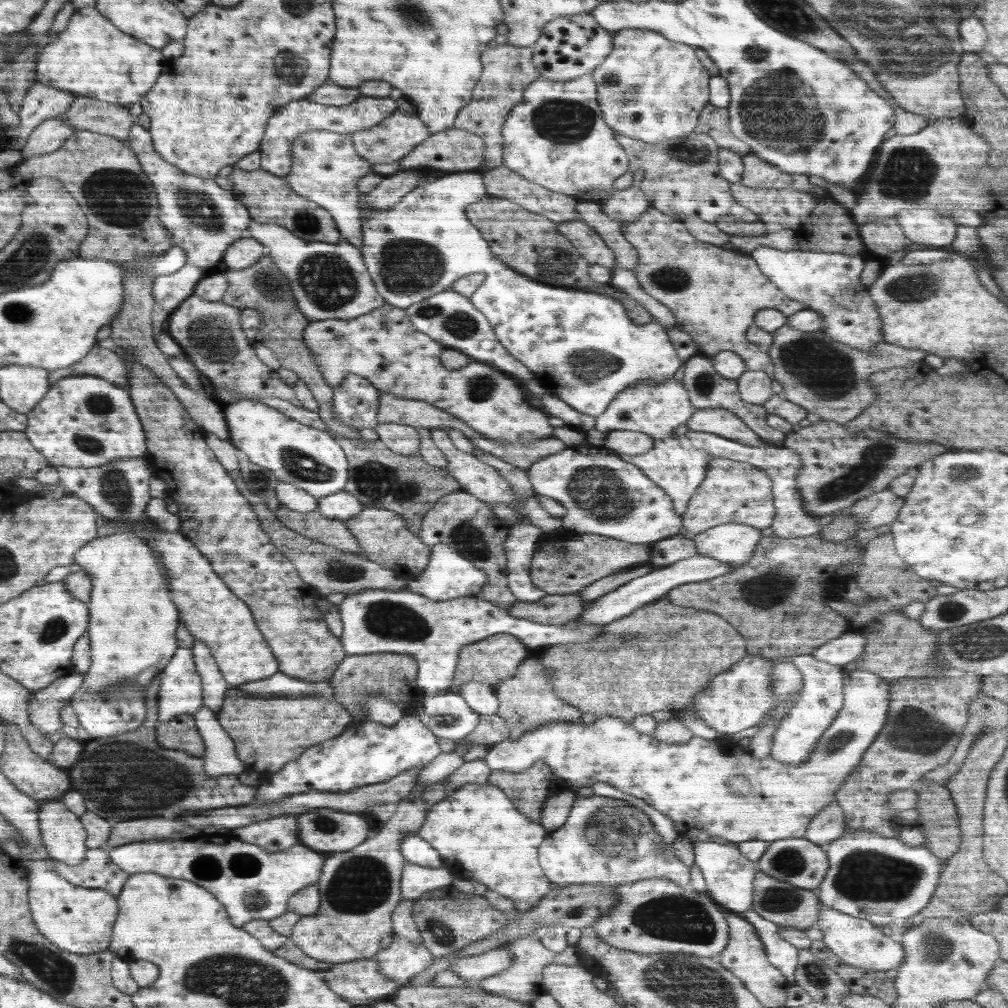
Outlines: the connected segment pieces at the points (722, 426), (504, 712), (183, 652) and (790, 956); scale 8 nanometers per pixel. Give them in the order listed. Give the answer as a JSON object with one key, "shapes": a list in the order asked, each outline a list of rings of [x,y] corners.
{"shapes":[[[[695,409],[685,424],[689,431],[720,435],[748,446],[760,442],[741,418],[726,409]]],[[[532,652],[518,666],[518,670],[516,670],[516,674],[512,678],[499,682],[492,689],[499,703],[497,715],[507,724],[511,739],[516,740],[527,730],[535,729],[547,724],[547,722],[560,720],[578,723],[581,720],[582,714],[576,706],[564,704],[560,698],[556,698],[550,681],[550,674],[542,668],[542,664],[538,662],[535,652]]],[[[178,648],[160,678],[157,695],[160,723],[168,722],[179,714],[193,715],[203,708],[203,682],[196,672],[190,648]]],[[[752,909],[739,913],[739,916],[742,916],[754,926],[754,930],[763,942],[768,960],[772,963],[772,966],[780,970],[790,985],[794,985],[799,948],[792,946],[779,935],[779,925],[762,918]]]]}

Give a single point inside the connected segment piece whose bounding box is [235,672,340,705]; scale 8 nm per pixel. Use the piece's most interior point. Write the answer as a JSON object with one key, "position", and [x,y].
{"position":[280,684]}

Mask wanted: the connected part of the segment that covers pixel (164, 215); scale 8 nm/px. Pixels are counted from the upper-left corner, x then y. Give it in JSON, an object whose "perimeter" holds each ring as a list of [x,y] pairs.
{"perimeter":[[[139,124],[132,125],[127,140],[126,144],[135,152],[144,173],[156,188],[160,202],[159,217],[164,230],[172,235],[174,245],[185,250],[186,263],[210,272],[233,242],[246,237],[252,222],[248,209],[232,192],[220,188],[214,179],[184,173],[164,161],[155,150],[150,130]]]}

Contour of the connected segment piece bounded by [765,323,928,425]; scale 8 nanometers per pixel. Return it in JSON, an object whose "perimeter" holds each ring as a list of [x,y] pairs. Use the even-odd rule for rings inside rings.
{"perimeter":[[[788,323],[773,332],[773,341],[765,348],[773,360],[774,376],[783,391],[781,396],[821,419],[841,425],[854,420],[876,398],[869,376],[879,370],[903,367],[922,361],[928,355],[920,349],[879,342],[869,353],[842,344],[824,331],[802,332]]]}

